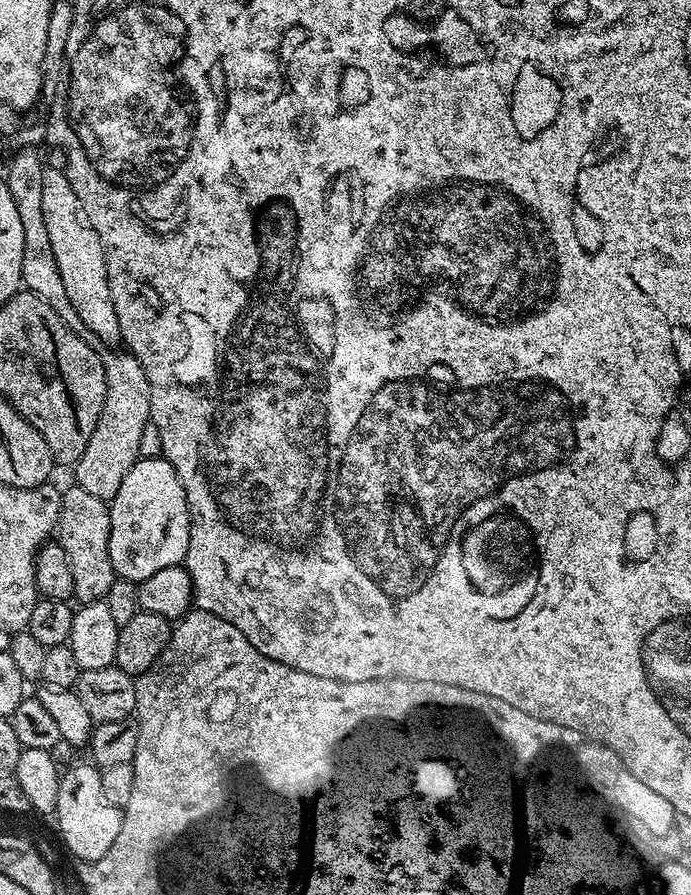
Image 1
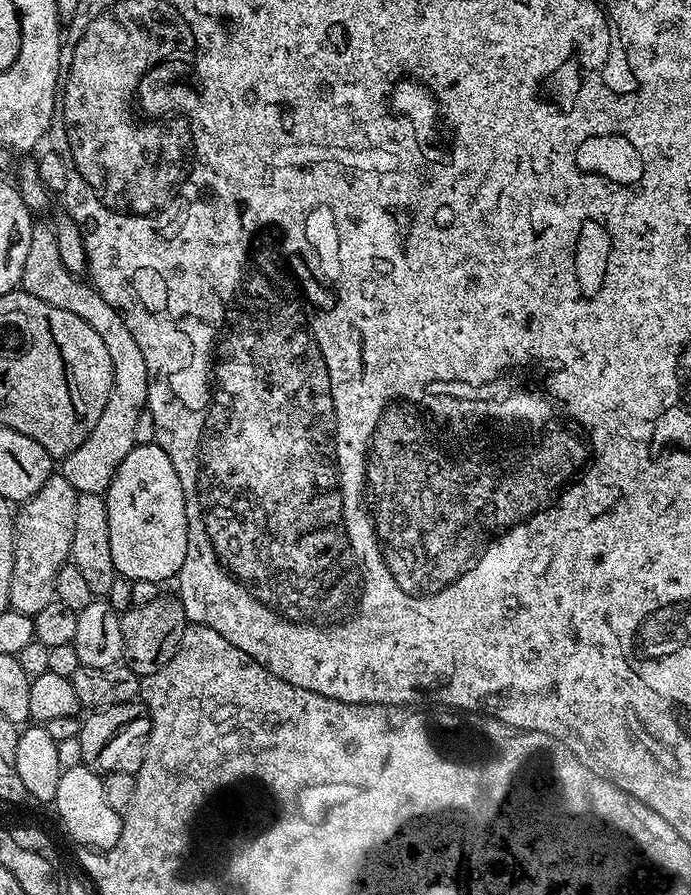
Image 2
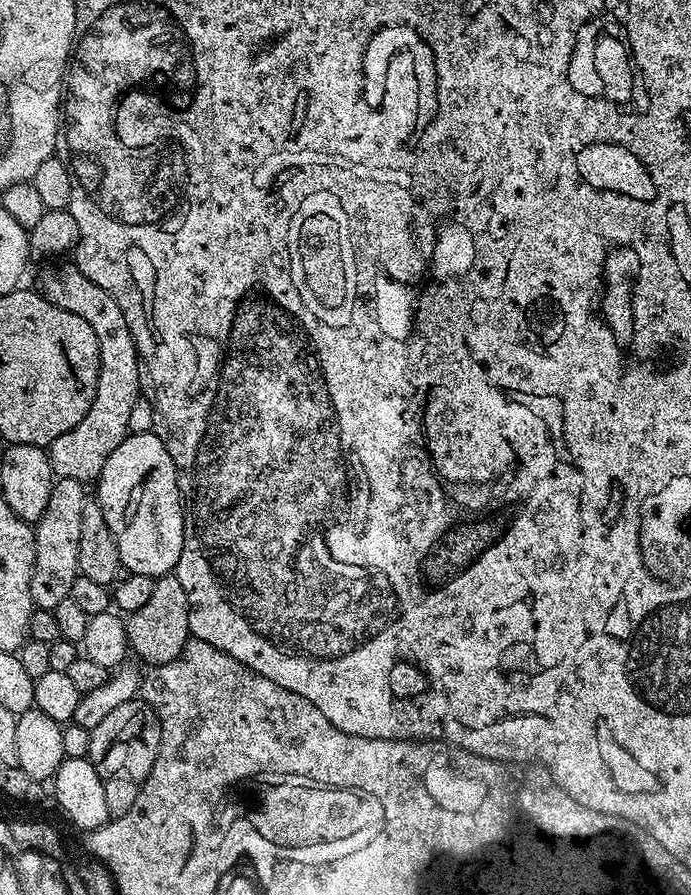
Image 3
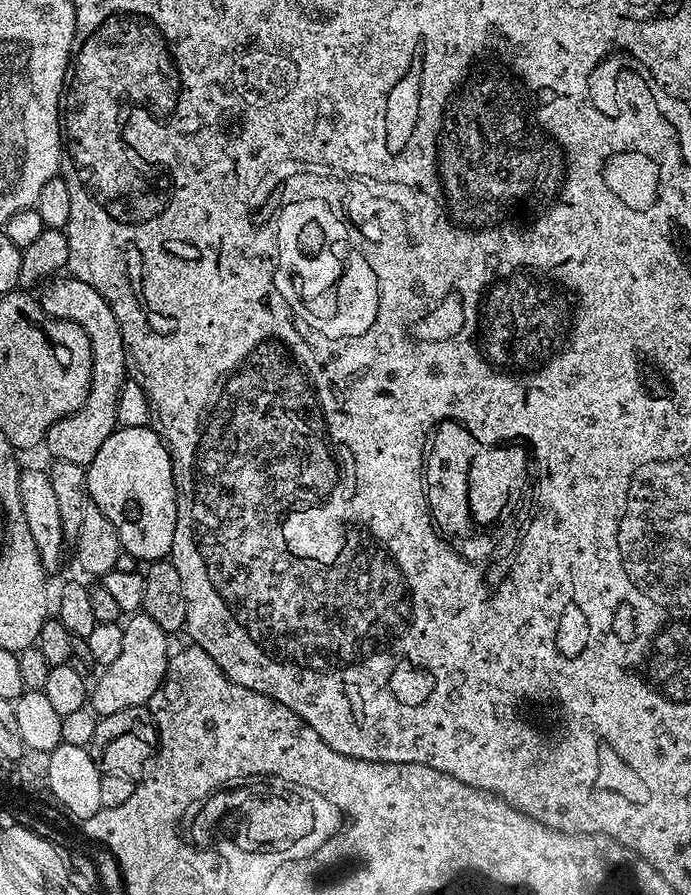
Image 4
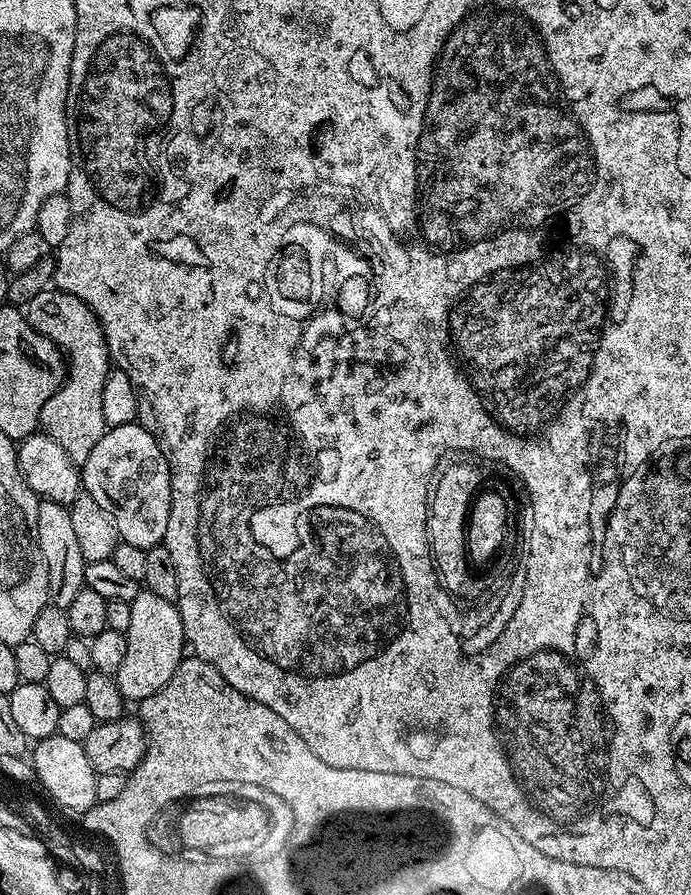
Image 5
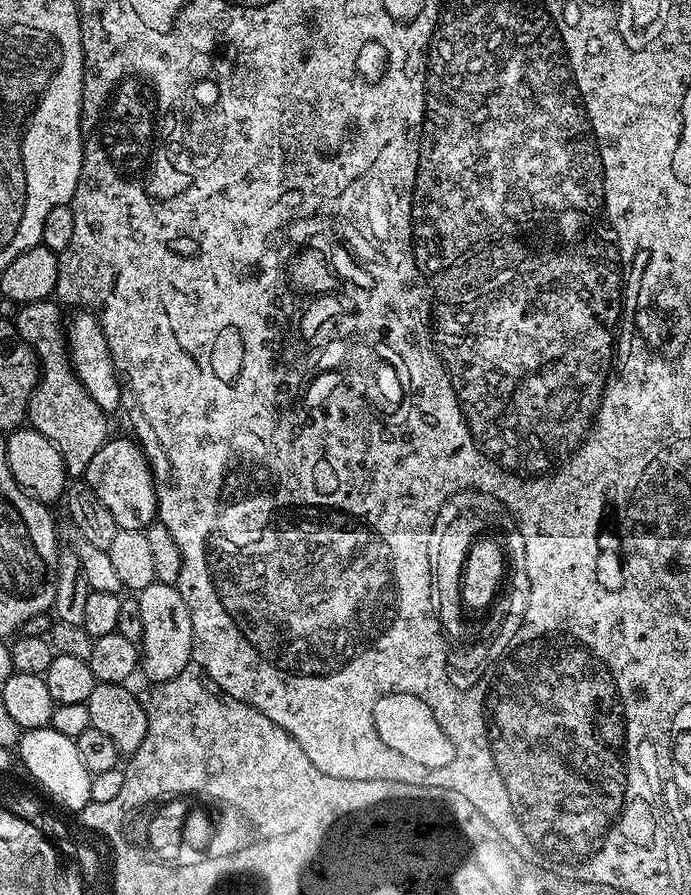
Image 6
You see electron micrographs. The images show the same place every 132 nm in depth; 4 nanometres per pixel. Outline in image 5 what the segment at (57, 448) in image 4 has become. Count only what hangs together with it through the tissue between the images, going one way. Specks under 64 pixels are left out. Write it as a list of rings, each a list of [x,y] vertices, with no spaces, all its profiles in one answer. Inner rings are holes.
[[[55,286],[35,294],[26,307],[26,315],[28,325],[57,344],[66,361],[64,385],[54,393],[50,402],[46,402],[46,406],[42,406],[39,431],[54,438],[77,466],[83,466],[86,458],[90,458],[90,450],[98,446],[109,429],[102,414],[102,390],[110,371],[110,353],[100,320],[82,298],[74,298],[74,294],[66,294]]]

